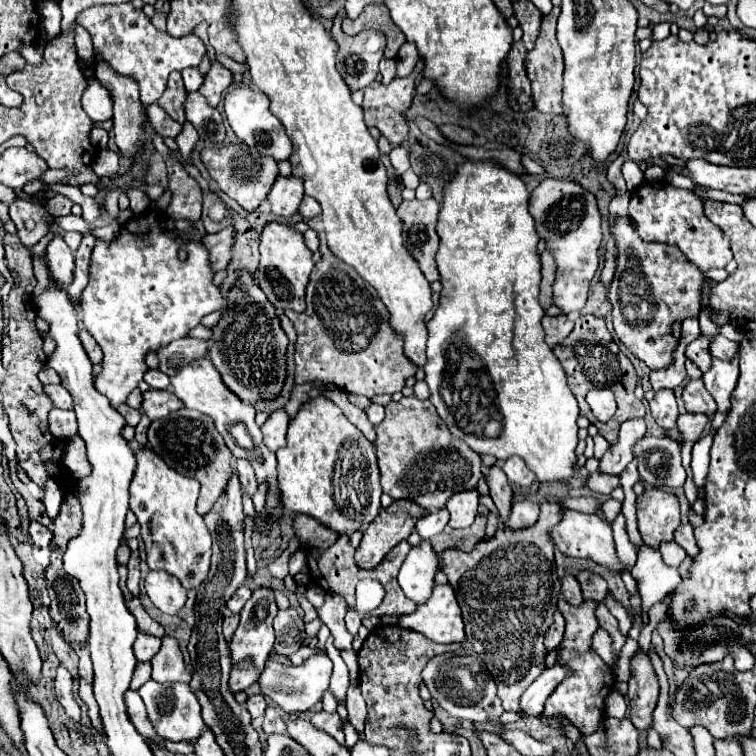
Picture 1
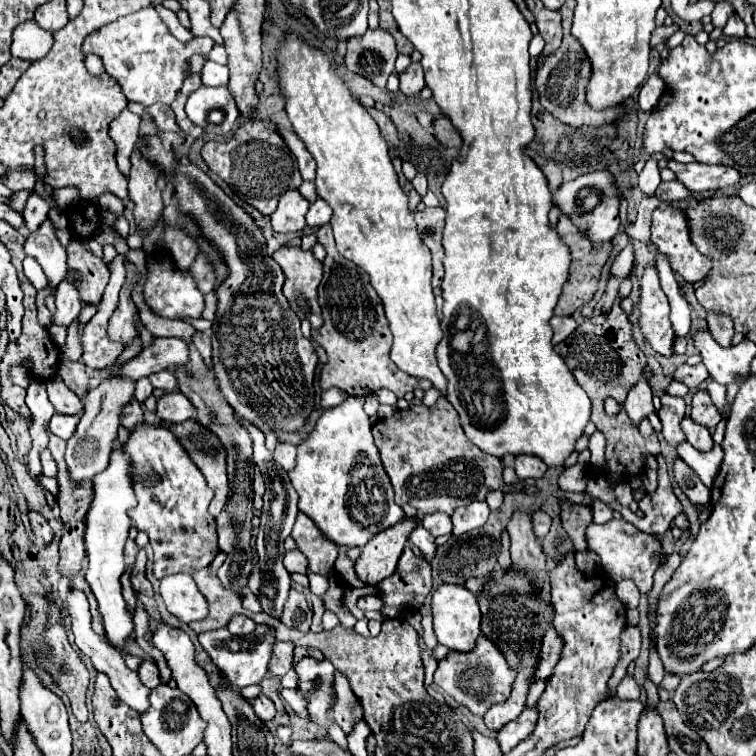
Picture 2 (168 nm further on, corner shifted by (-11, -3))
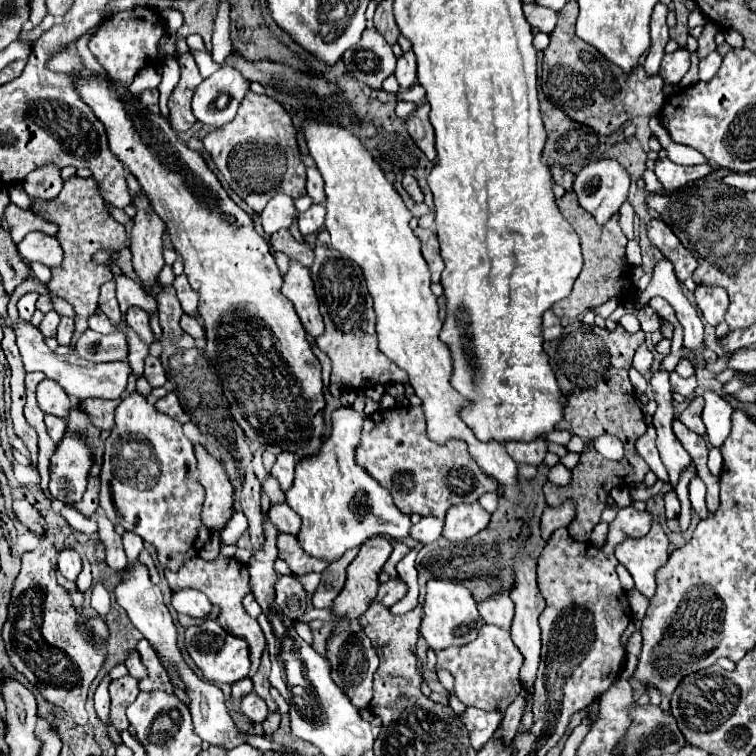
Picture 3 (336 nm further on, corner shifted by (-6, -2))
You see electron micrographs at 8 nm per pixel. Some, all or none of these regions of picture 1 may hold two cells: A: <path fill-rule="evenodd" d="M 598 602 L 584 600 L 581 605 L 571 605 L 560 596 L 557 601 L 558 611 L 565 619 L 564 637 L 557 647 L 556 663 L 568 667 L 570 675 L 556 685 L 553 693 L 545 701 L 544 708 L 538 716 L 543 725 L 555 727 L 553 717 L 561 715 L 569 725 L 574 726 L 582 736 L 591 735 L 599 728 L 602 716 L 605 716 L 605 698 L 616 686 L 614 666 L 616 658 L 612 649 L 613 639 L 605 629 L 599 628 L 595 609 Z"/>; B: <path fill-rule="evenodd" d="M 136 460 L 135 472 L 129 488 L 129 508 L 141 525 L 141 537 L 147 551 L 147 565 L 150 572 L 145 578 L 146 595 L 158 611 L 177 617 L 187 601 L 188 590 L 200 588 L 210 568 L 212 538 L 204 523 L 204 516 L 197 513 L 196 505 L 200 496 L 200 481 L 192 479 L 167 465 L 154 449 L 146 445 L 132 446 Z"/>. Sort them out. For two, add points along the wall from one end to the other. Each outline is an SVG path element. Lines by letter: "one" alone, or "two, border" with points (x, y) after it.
A: two, border (598, 627), (592, 634), (591, 647), (612, 669)
B: two, border (150, 571), (164, 570), (168, 572), (187, 590)

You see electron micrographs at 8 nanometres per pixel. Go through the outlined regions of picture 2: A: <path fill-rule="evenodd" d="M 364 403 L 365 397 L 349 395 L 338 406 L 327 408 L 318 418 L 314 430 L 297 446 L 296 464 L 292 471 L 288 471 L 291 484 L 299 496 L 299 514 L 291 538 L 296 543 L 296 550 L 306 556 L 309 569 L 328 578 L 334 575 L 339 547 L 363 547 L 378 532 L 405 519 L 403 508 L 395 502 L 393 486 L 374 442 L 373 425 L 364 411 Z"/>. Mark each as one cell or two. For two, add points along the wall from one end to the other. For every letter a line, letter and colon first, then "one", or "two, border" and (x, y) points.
A: two, border (299, 512), (302, 511), (338, 547)

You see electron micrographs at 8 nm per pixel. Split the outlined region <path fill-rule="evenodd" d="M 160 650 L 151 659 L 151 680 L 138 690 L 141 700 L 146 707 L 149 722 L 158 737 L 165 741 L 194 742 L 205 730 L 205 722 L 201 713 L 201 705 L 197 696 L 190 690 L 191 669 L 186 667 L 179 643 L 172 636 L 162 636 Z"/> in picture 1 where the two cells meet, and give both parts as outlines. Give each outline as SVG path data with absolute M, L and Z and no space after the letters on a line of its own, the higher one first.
M162 636L160 650L151 659L151 680L157 683L190 683L191 669L186 667L179 643L172 636Z
M150 680L142 685L138 692L146 707L149 722L161 739L171 742L194 742L205 730L201 705L197 696L190 690L188 683L157 683L157 681Z

